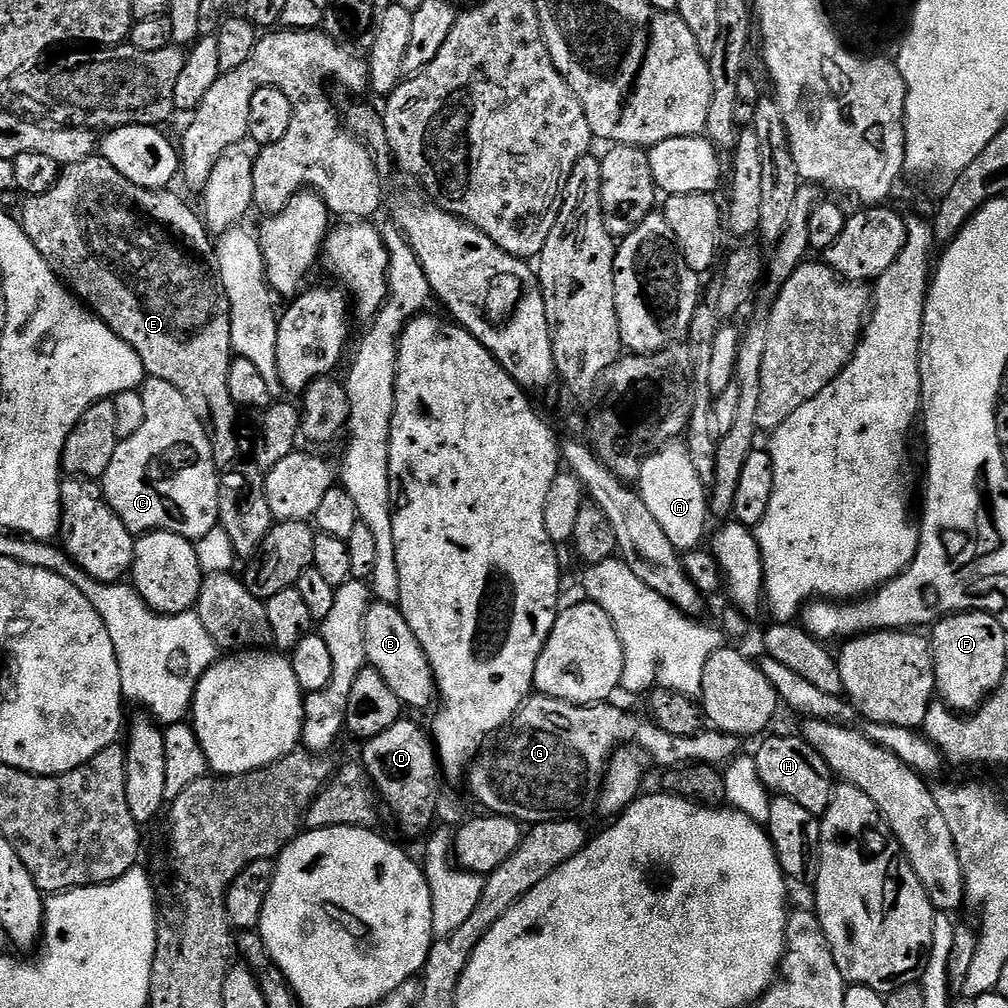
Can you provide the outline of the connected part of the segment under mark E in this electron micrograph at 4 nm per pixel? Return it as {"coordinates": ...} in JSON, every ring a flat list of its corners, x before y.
{"coordinates":[[97,154,86,158,86,162,74,162,67,165,61,171,58,182,46,194,27,197,23,201,23,204,25,203,24,209,22,209,23,204,19,209,18,219,24,233,30,238,30,242,34,242,38,254,42,254,44,261,52,267,56,278,63,280,65,285,85,305,91,307,99,320,106,322,106,326,110,326,110,330,114,330,114,334,118,334,118,338,122,338,122,342,126,342,132,347,134,354,138,354,138,358,142,358,145,373,151,379,170,382,170,386,175,386,182,394,182,398,186,398,186,402,190,402,190,410,194,410,194,414,198,414,202,426,208,431,210,450,214,454,216,471,220,474,220,493,218,494,219,527,224,528,226,534,230,536,230,542,237,557,249,556,248,558,252,558,259,553,261,546,264,544,264,539,270,534,274,521,270,510,270,502,266,498,266,490,264,489,265,473,252,462,236,464,240,460,240,440,236,437,235,432,238,409,230,398,230,366,234,359,232,343,230,342,230,302,226,298,226,290,222,286,217,269,213,267,209,260,214,252,214,240,202,219,201,213,197,209,195,212,178,193,172,191,134,186,134,182,130,182,130,178,118,174,118,170,114,170,114,166,110,166,108,160]]}

